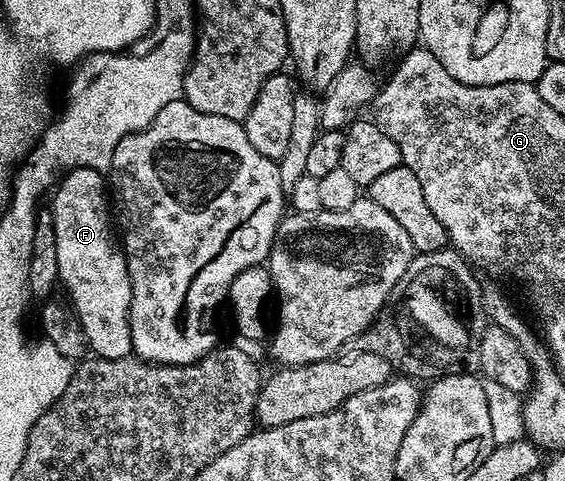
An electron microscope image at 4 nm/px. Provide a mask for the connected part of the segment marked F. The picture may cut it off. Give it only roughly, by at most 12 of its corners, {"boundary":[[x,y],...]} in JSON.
{"boundary":[[106,174],[52,196],[59,281],[86,346],[133,353],[131,279]]}

